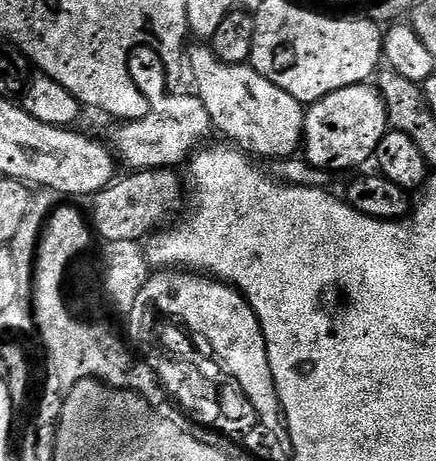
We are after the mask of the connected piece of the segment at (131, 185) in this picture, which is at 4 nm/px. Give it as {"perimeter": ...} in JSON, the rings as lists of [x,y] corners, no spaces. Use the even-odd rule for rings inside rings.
{"perimeter":[[[142,168],[122,175],[92,197],[91,224],[105,242],[144,241],[162,227],[161,224],[181,204],[183,180],[171,168]]]}

